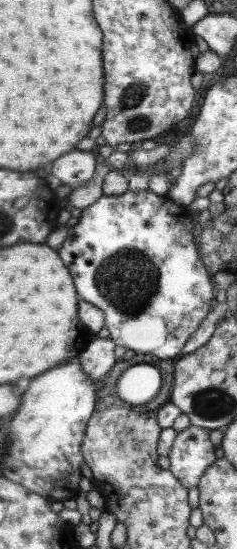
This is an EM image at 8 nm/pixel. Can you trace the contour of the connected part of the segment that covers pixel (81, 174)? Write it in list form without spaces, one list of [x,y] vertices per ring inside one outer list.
[[[74,150],[53,161],[48,168],[52,175],[61,180],[63,186],[67,185],[74,190],[94,176],[96,160],[94,151]]]

